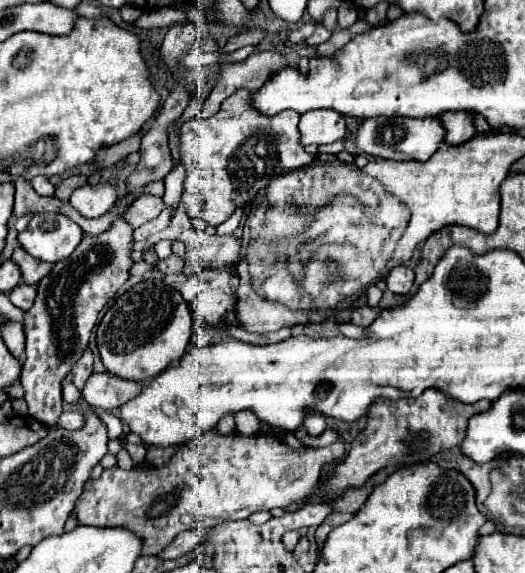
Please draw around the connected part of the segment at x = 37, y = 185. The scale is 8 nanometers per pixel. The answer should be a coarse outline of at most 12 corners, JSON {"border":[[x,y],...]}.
{"border":[[35,176],[31,186],[37,194],[53,196],[53,184],[43,176]]}

